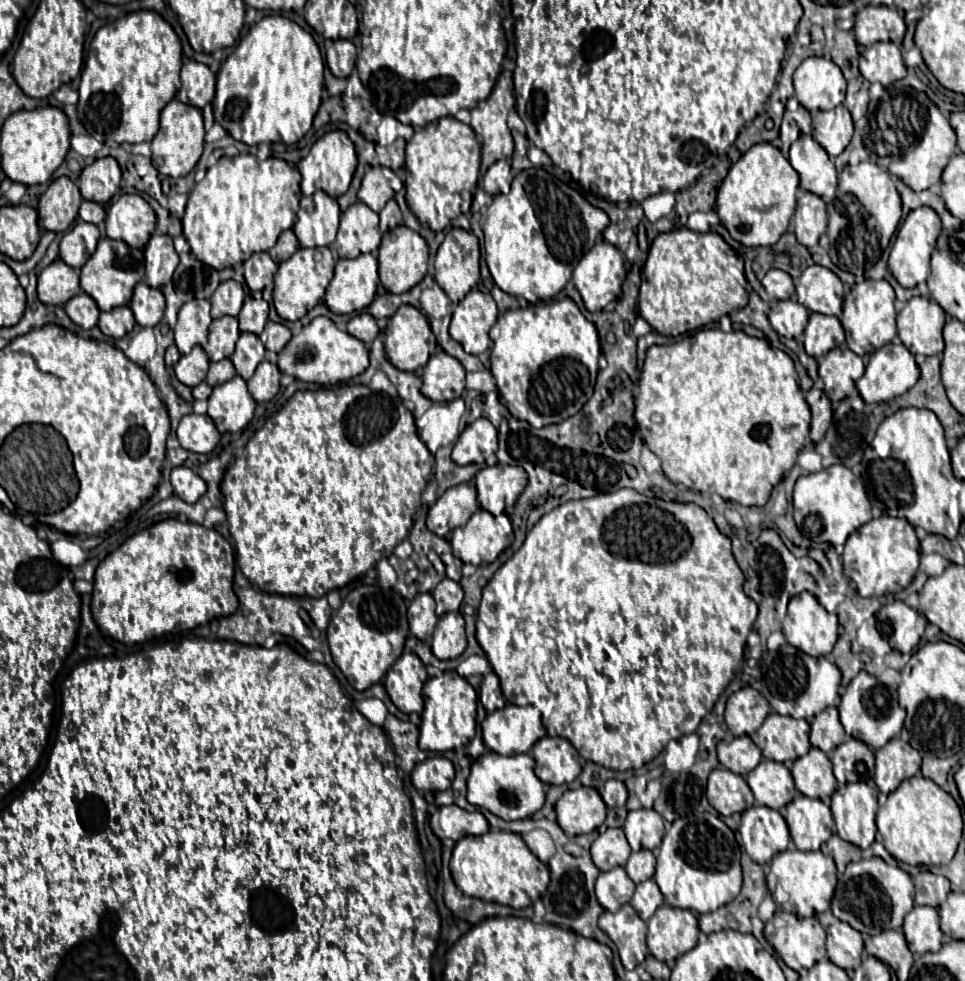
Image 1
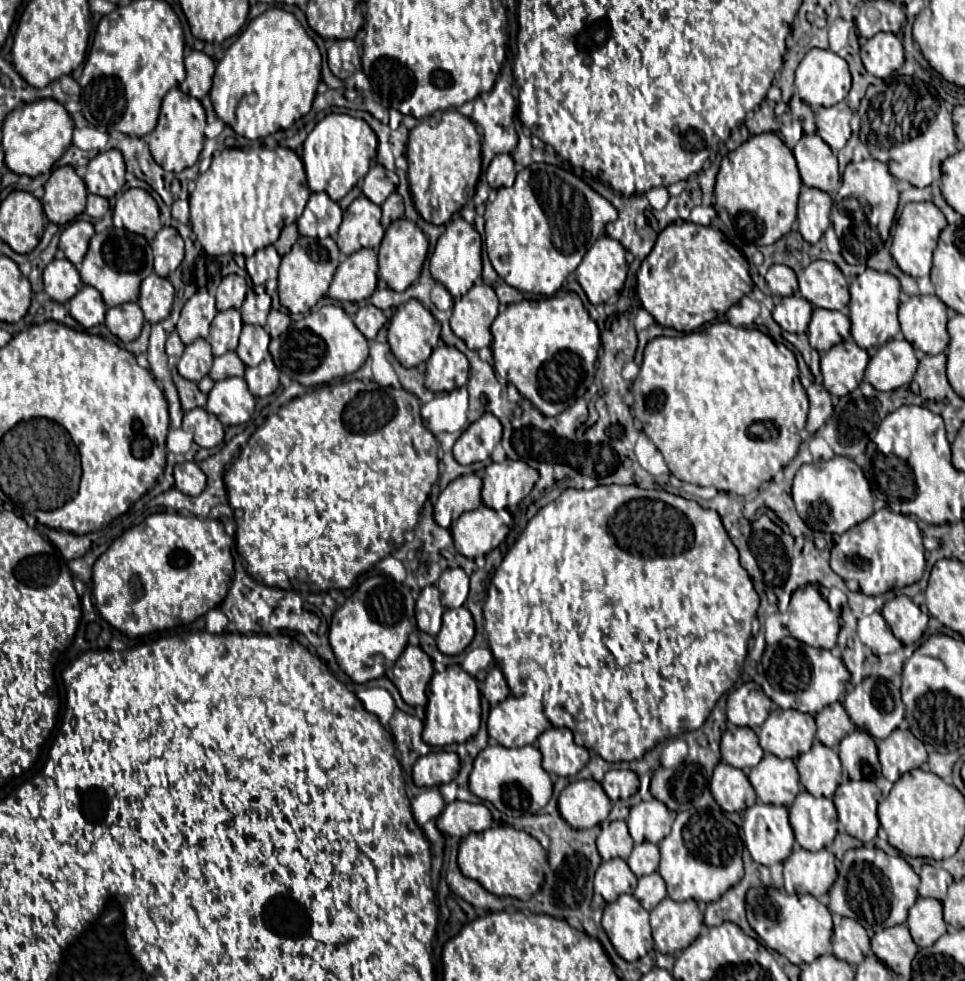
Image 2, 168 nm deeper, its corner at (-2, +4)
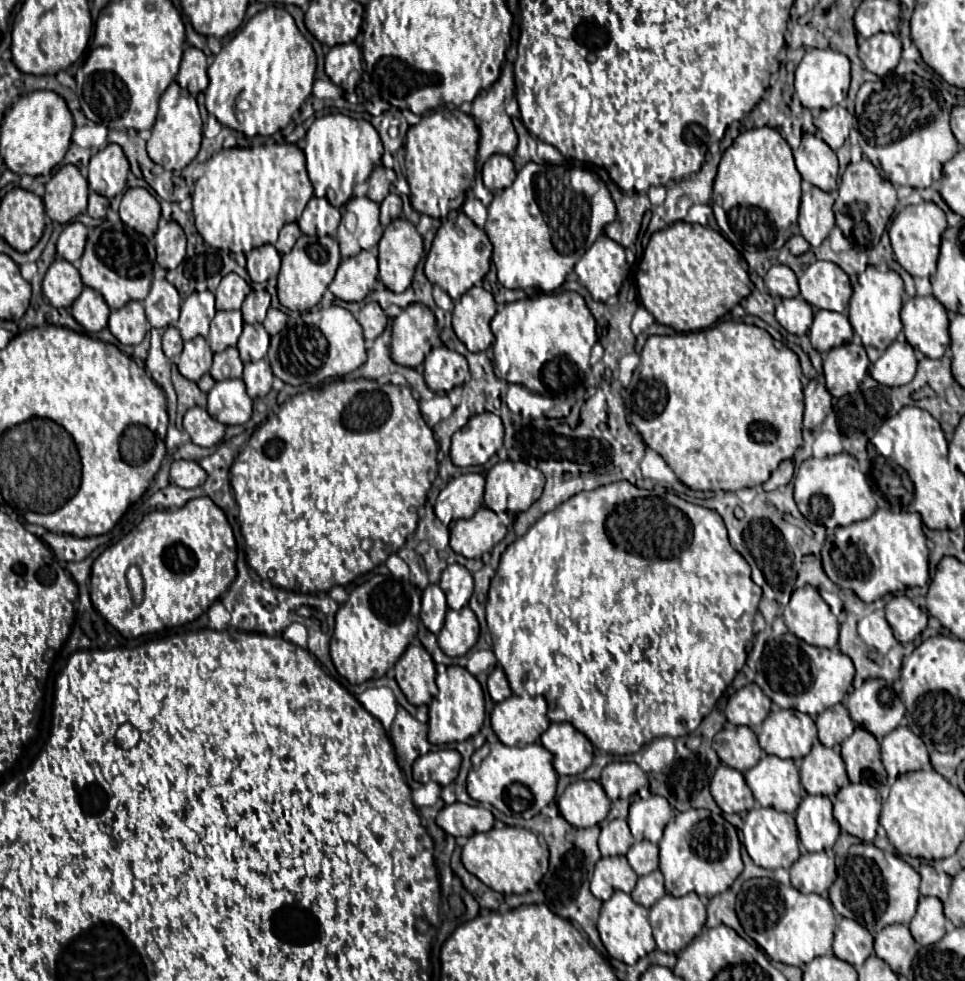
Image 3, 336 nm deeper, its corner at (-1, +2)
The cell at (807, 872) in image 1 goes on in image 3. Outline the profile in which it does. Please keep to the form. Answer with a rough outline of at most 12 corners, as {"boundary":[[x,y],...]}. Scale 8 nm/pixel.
{"boundary":[[804,853],[790,867],[798,891],[822,895],[836,879],[826,853]]}

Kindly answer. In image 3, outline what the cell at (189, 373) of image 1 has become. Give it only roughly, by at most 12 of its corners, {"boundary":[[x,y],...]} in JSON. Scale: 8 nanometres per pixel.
{"boundary":[[204,337],[184,343],[178,371],[198,381],[212,367]]}

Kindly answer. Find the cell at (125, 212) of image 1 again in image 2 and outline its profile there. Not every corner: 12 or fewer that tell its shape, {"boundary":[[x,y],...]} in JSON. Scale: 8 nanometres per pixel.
{"boundary":[[127,189],[113,223],[151,241],[160,210],[145,189]]}

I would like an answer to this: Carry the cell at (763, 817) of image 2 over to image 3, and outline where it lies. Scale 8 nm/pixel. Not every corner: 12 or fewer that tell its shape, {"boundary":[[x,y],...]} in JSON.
{"boundary":[[790,813],[744,817],[744,845],[758,867],[788,869],[800,857]]}

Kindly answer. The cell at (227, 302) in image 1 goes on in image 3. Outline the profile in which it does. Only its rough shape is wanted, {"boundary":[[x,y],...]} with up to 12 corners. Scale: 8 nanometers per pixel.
{"boundary":[[236,273],[222,277],[216,309],[240,309],[250,285]]}

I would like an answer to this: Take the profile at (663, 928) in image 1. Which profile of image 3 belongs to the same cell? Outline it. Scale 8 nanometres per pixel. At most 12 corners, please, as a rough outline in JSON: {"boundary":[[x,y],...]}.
{"boundary":[[694,893],[664,895],[650,907],[660,951],[676,953],[706,923]]}

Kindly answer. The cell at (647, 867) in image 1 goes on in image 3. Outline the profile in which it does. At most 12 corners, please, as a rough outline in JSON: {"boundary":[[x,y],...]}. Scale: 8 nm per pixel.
{"boundary":[[646,839],[626,853],[636,875],[658,869],[658,845]]}

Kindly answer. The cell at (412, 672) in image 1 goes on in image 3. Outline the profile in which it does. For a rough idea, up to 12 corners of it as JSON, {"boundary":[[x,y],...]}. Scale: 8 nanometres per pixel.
{"boundary":[[422,645],[396,663],[396,681],[412,705],[438,694],[436,667]]}

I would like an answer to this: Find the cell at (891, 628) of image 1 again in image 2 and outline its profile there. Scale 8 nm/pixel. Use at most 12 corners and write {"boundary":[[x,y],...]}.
{"boundary":[[897,595],[881,609],[903,645],[923,637],[927,613]]}

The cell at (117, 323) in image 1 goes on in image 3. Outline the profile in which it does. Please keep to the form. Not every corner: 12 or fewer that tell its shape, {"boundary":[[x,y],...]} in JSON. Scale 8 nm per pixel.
{"boundary":[[142,303],[112,311],[108,329],[122,345],[148,331]]}

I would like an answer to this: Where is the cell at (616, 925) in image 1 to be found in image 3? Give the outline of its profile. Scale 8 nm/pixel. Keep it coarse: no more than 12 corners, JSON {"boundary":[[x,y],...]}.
{"boundary":[[624,891],[602,903],[600,939],[636,965],[656,949],[648,909]]}

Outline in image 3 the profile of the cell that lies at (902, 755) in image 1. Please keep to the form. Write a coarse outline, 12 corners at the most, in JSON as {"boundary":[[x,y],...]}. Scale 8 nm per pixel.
{"boundary":[[908,727],[882,739],[890,781],[932,769],[924,741]]}

